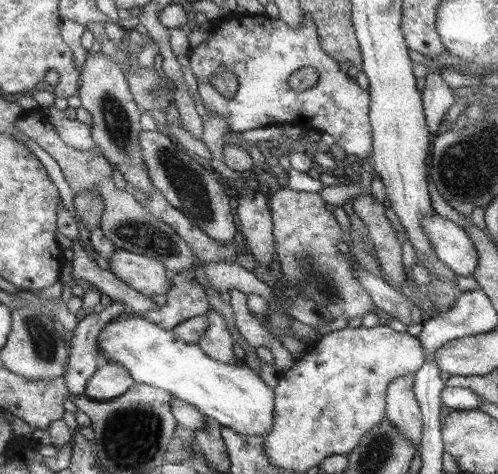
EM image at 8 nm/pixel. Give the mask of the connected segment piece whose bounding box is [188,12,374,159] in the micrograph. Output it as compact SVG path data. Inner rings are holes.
M234 12L213 24L212 36L206 42L199 42L195 38L190 49L191 54L188 55L189 65L197 79L198 93L200 93L206 110L225 118L232 132L246 132L270 125L293 124L300 126L301 129L328 132L347 154L355 154L360 159L371 156L374 135L371 126L370 92L364 91L352 78L348 78L348 74L340 70L338 61L332 59L324 51L323 46L320 45L315 20L311 20L303 13L302 26L292 29L279 17L268 18L264 16L264 13L242 16ZM304 66L312 66L320 75L320 79L313 88L304 90L304 92L294 92L288 85L288 79L294 70L304 68ZM218 70L232 70L237 75L239 90L231 98L220 94L214 86L209 84L209 78L217 74Z

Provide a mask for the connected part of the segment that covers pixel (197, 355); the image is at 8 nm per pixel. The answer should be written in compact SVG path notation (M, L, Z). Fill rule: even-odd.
M126 316L116 318L104 326L97 340L97 349L102 349L104 362L124 365L135 383L148 383L170 391L172 396L195 406L201 414L212 418L221 427L238 432L240 435L265 437L275 425L275 389L264 383L260 375L246 363L238 360L236 363L223 363L212 359L198 343L189 343L174 334L174 330L164 330L146 318Z

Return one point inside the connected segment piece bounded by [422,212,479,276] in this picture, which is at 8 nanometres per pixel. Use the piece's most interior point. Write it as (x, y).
(453, 245)

